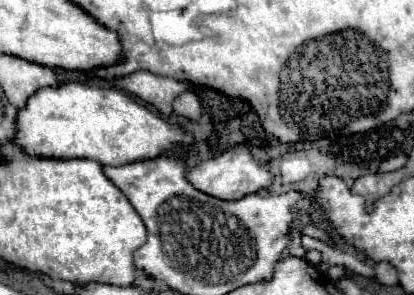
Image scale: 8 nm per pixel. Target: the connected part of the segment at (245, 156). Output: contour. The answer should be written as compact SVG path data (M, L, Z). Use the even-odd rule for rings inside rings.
M237 146L233 150L227 150L219 158L205 160L205 162L197 164L195 168L187 170L185 178L199 192L205 192L205 194L215 196L215 198L221 198L221 200L239 200L241 196L255 194L261 188L267 188L271 184L271 180L273 180L273 176L269 174L269 170L265 166L257 164L251 158L251 154L249 154L249 150L245 146Z

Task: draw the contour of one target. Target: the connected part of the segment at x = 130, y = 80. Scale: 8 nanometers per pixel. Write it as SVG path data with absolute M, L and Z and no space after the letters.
M133 72L131 76L113 80L115 86L123 88L129 94L139 96L141 100L155 106L161 114L171 114L171 102L185 90L191 90L191 84L177 82L175 78L157 76L151 72Z

